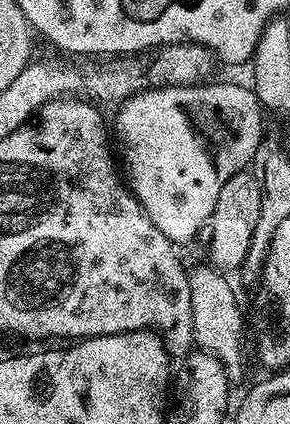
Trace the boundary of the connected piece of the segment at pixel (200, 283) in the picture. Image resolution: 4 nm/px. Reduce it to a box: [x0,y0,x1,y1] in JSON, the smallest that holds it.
[192,267,244,386]

